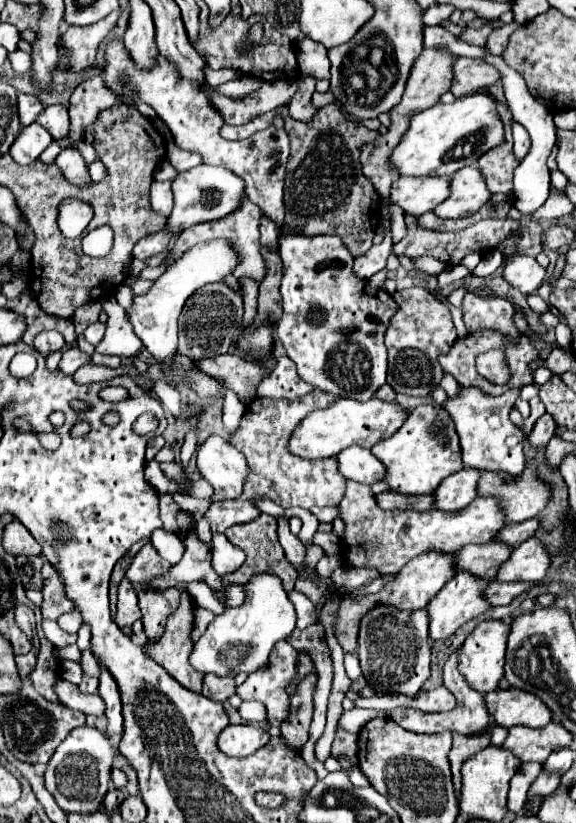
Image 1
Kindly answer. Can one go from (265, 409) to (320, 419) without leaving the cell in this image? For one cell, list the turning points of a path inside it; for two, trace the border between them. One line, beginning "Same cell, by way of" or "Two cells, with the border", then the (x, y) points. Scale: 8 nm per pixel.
Two cells, with the border (335, 397), (332, 406), (322, 410), (315, 410), (312, 414), (305, 416), (305, 419), (297, 424), (293, 433), (289, 436), (288, 442)

